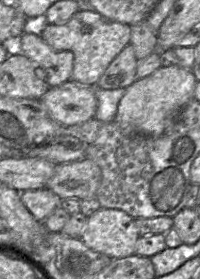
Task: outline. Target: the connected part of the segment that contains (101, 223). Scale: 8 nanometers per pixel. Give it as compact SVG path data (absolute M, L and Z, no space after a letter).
M100 208L88 217L80 239L90 249L118 259L135 255L139 237L133 217L119 209Z

